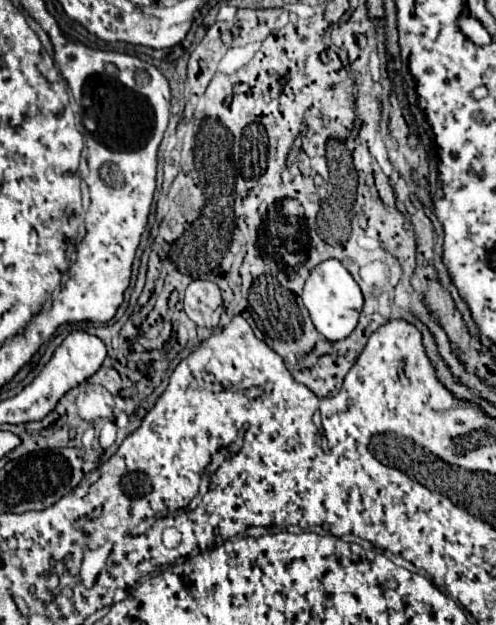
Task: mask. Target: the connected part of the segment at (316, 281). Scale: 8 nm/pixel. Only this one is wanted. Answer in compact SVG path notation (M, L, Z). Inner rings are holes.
M327 259L311 271L303 287L303 303L309 309L311 321L317 327L317 331L325 335L329 341L341 341L349 337L357 327L359 313L363 307L363 293L357 281L351 277L351 273L341 265L341 261Z

